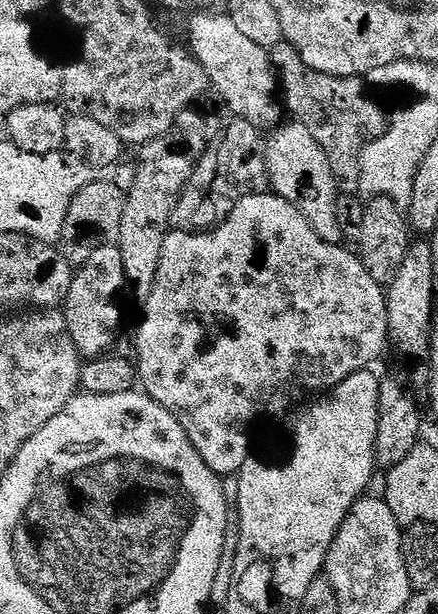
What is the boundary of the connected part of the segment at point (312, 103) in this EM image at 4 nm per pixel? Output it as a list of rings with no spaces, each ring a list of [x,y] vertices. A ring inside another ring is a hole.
[[[284,41],[268,48],[268,52],[271,65],[277,73],[279,95],[283,100],[284,110],[288,114],[290,111],[293,114],[290,116],[296,122],[307,125],[311,137],[315,137],[315,141],[319,141],[319,149],[323,149],[323,153],[327,153],[327,165],[331,165],[331,173],[337,182],[338,192],[356,192],[358,190],[361,147],[364,146],[367,137],[381,134],[387,124],[386,112],[381,112],[380,105],[373,99],[365,99],[366,80],[356,75],[328,75],[322,71],[311,69],[301,60],[300,53]]]

